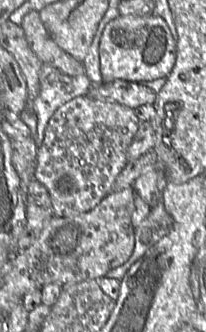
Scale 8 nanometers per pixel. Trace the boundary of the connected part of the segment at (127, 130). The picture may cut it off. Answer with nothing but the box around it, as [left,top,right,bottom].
[33,95,139,216]

